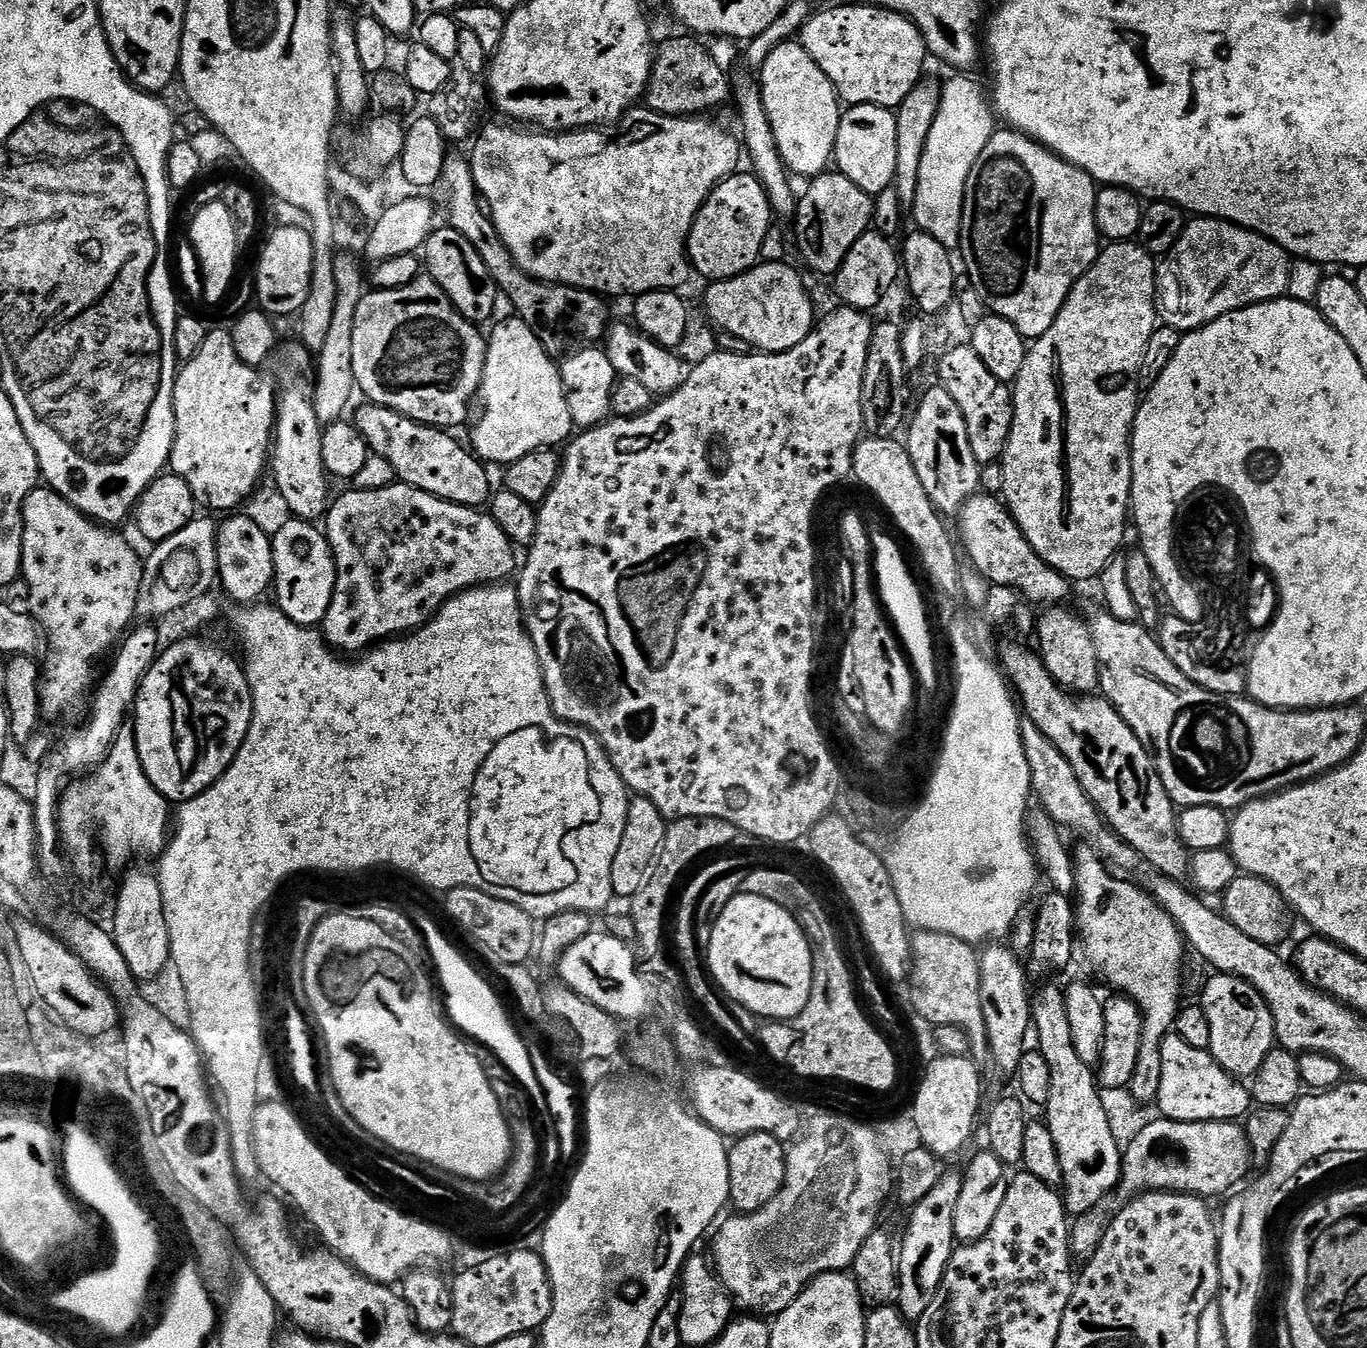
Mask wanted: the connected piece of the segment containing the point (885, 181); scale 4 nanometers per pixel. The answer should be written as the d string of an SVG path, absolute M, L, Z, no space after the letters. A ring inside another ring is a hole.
M873 104L851 105L841 115L838 126L834 153L834 164L838 171L850 178L855 186L875 198L882 190L892 187L894 162L898 162L898 126L895 111Z

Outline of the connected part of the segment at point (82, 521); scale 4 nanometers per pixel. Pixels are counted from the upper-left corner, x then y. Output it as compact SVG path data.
M38 486L28 495L24 503L24 545L22 546L22 554L24 555L24 563L22 565L23 583L28 583L28 604L30 615L37 624L40 625L43 635L52 645L48 648L48 661L42 664L42 683L40 686L40 711L45 717L60 716L63 712L72 712L86 697L93 691L94 685L97 683L98 674L96 676L96 663L121 643L122 637L133 627L134 619L137 617L135 603L138 602L139 584L142 582L144 565L142 556L139 556L122 537L119 531L113 530L108 526L101 526L97 521L88 519L84 513L79 512L70 502L66 502L59 496L57 492L52 491L47 486Z

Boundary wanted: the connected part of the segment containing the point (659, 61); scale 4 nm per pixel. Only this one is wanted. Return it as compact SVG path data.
M683 35L670 38L661 45L659 43L654 52L652 74L644 100L647 107L664 116L702 116L706 110L726 104L731 95L727 73L722 72L717 60L697 37Z

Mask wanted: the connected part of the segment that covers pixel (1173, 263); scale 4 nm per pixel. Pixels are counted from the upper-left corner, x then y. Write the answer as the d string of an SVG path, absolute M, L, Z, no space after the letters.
M1192 218L1185 223L1184 232L1178 238L1178 242L1172 247L1172 251L1168 253L1166 259L1162 264L1162 280L1168 285L1163 285L1162 295L1158 300L1158 316L1161 321L1169 328L1176 328L1180 333L1193 332L1195 328L1201 328L1204 324L1214 322L1222 314L1227 312L1233 312L1239 308L1245 308L1251 304L1261 304L1267 300L1281 299L1288 291L1288 283L1290 282L1292 265L1290 263L1290 257L1287 252L1284 251L1282 246L1278 246L1270 238L1266 238L1262 234L1252 232L1249 228L1243 228L1237 224L1232 224L1228 220L1218 220L1215 218Z

